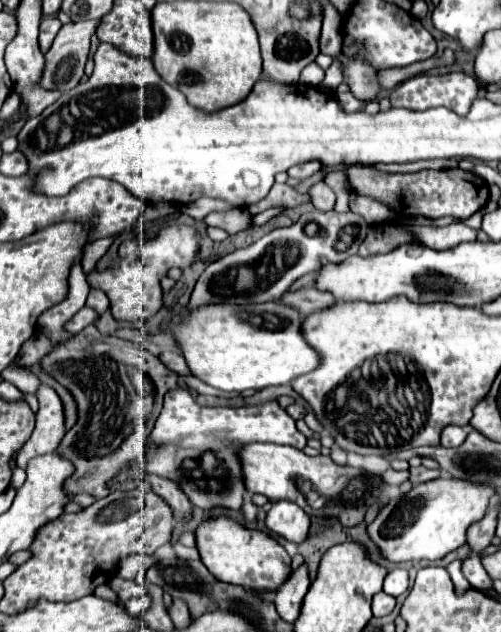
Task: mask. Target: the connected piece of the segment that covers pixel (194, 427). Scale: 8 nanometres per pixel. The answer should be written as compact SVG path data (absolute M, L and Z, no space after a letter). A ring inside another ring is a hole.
M171 389L165 395L163 411L157 417L157 423L149 435L149 445L145 447L145 457L131 461L125 469L121 469L107 487L113 489L127 481L137 481L135 489L151 491L147 483L147 475L157 475L175 481L181 491L189 497L193 507L211 511L215 507L225 509L241 509L245 501L245 479L243 467L239 459L239 451L249 443L277 443L277 445L291 445L295 449L303 449L307 439L297 431L295 419L287 415L279 403L265 401L259 405L247 407L199 407L187 389ZM211 453L215 457L215 467L205 473L195 473L197 467L203 465L203 455ZM215 481L215 487L211 487Z

